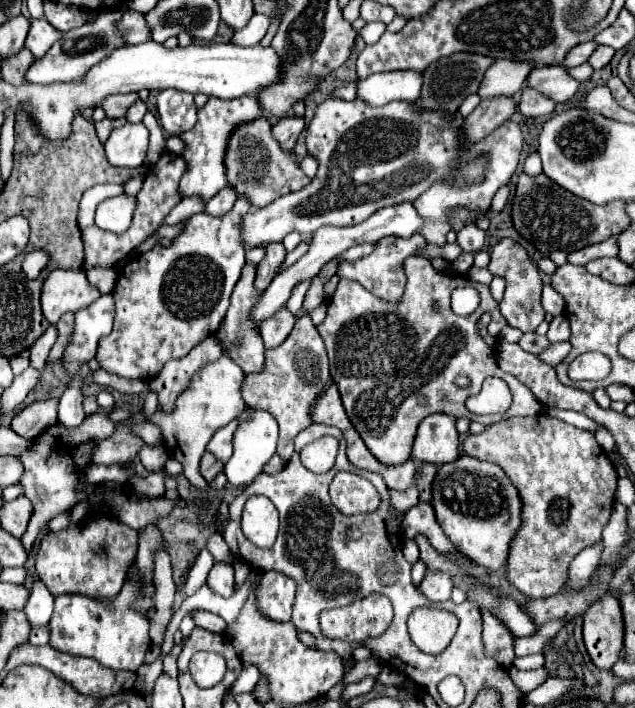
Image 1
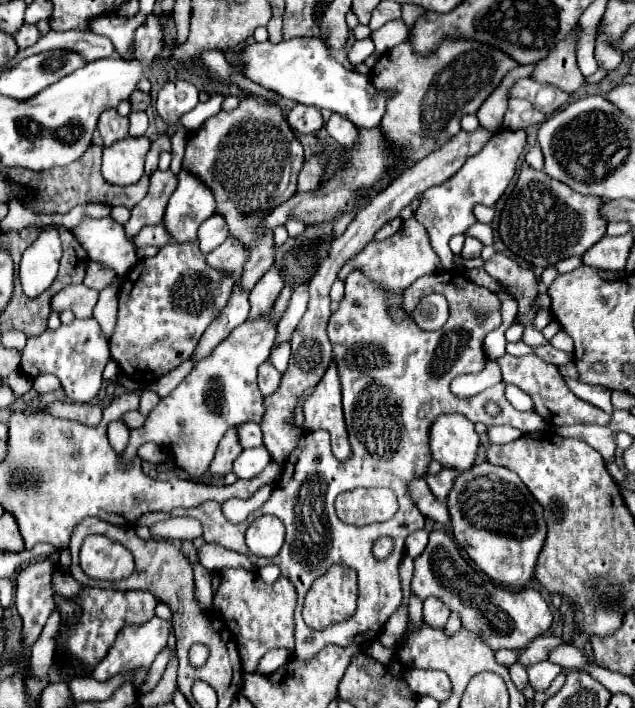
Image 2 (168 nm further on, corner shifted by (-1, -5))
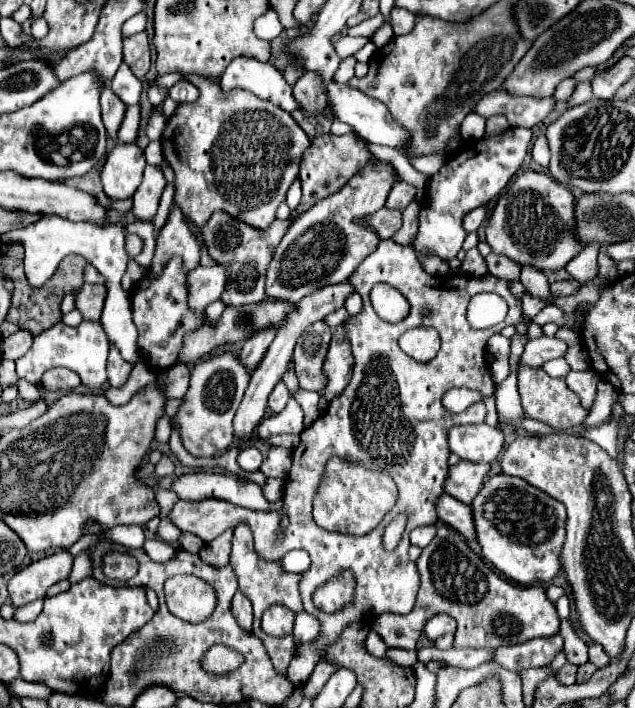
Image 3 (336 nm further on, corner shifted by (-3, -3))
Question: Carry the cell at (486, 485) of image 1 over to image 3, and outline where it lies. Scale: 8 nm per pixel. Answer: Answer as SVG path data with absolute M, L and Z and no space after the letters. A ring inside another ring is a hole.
M500 473L482 483L482 489L470 507L476 525L476 541L486 563L518 585L532 585L536 581L548 583L556 577L560 571L558 553L566 535L566 509L560 501L520 477Z

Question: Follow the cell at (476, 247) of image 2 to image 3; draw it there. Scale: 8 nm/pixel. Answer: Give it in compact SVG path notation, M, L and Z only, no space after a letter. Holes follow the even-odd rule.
M474 247L470 251L466 251L466 257L462 261L462 267L460 271L466 275L466 277L482 277L488 269L486 269L486 261L484 257L480 255L480 251Z

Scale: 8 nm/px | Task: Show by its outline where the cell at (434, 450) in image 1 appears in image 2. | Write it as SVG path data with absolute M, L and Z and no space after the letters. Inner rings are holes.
M440 415L430 431L432 457L444 467L466 471L474 465L480 437L462 415Z

